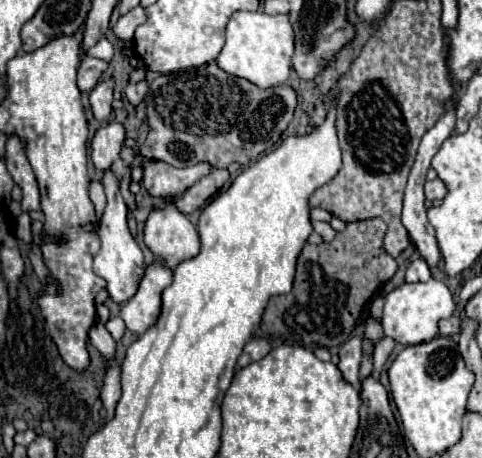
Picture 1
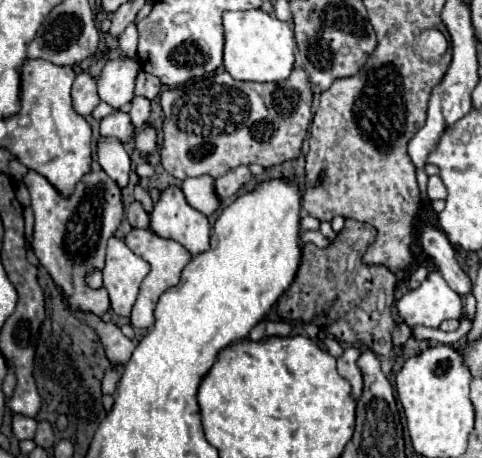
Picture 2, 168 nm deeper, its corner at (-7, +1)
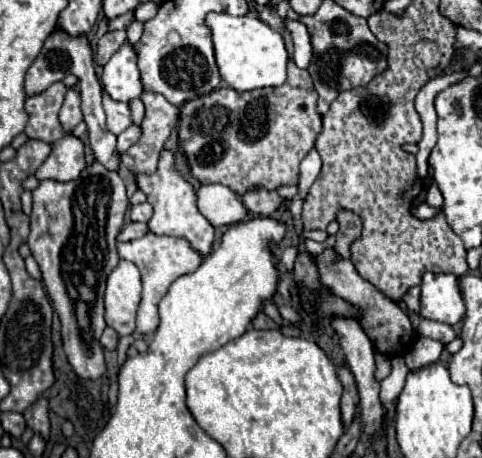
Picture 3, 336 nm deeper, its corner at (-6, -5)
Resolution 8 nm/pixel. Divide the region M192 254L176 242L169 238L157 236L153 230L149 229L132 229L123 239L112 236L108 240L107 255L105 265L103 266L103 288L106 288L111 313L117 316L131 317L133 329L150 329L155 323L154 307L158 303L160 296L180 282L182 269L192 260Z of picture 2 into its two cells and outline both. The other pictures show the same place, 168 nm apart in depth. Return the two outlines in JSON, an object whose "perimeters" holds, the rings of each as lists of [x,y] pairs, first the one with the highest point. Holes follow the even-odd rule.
{"perimeters":[[[[132,229],[123,238],[126,245],[134,254],[140,256],[150,265],[150,272],[142,280],[139,288],[139,294],[131,311],[131,325],[133,329],[150,329],[155,323],[154,307],[158,303],[160,296],[180,282],[182,269],[192,260],[192,254],[176,242],[169,238],[157,236],[153,230],[149,229]]],[[[112,236],[108,240],[102,274],[113,315],[131,317],[142,280],[148,272],[148,262],[134,254],[123,239]]]]}

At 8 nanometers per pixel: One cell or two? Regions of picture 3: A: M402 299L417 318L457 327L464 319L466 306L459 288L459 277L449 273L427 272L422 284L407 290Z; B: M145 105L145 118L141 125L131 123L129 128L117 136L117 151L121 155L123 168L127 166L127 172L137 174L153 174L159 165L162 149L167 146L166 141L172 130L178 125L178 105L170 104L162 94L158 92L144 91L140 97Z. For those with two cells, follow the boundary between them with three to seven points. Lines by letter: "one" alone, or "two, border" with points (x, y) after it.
A: two, border (420, 285), (419, 308), (416, 315)
B: two, border (140, 125), (141, 133), (138, 140), (121, 155)

